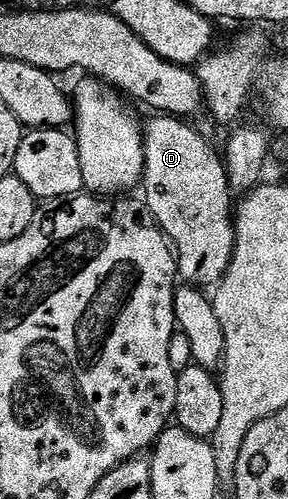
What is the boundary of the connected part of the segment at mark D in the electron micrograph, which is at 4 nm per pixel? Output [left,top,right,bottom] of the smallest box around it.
[143,116,235,288]

